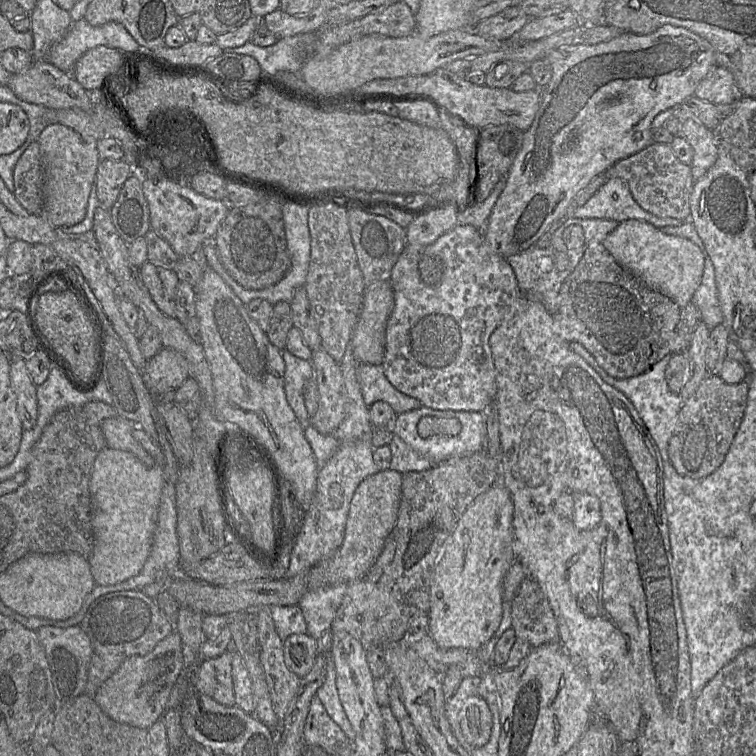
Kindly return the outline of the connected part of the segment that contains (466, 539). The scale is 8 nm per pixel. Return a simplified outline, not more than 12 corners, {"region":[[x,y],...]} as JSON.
{"region":[[497,479],[442,545],[428,634],[476,651],[501,622],[514,504]]}

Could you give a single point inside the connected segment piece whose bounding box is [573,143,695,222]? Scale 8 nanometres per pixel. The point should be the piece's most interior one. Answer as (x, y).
(662, 185)

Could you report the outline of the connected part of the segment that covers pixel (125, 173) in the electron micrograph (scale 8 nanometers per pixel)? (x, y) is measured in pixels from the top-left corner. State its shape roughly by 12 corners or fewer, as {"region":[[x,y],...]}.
{"region":[[102,159],[95,188],[99,206],[111,209],[135,166]]}

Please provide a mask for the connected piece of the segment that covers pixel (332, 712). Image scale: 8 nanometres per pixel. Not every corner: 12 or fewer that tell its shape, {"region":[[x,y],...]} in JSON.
{"region":[[327,658],[326,675],[316,692],[331,719],[350,741],[355,732],[340,702],[336,670]]}

